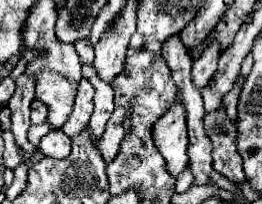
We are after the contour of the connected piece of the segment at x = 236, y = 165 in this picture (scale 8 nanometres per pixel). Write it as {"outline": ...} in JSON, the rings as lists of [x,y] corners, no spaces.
{"outline":[[[222,107],[214,113],[206,113],[204,117],[206,133],[214,145],[212,157],[214,157],[214,169],[232,179],[232,181],[244,181],[244,167],[242,157],[236,151],[236,127],[234,121],[226,117]]]}

